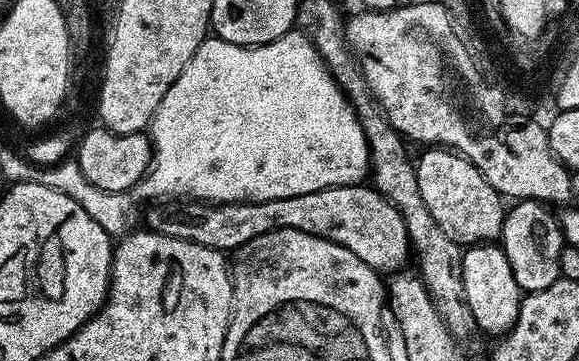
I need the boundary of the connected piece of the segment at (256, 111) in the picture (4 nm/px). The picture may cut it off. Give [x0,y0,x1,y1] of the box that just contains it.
[132,31,351,203]

